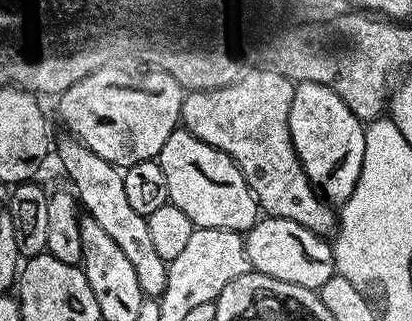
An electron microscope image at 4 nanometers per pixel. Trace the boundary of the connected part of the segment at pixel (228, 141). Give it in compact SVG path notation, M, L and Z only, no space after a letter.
M247 70L245 72L247 73L240 80L232 79L223 88L188 91L183 98L182 127L197 138L201 138L201 142L209 142L209 146L233 158L249 190L254 194L255 201L266 215L289 218L289 222L297 222L305 226L305 230L313 230L320 234L326 233L326 228L334 229L337 224L336 209L324 200L309 182L297 158L293 138L289 134L289 106L293 102L295 84L286 80L281 74L271 73L269 70Z

